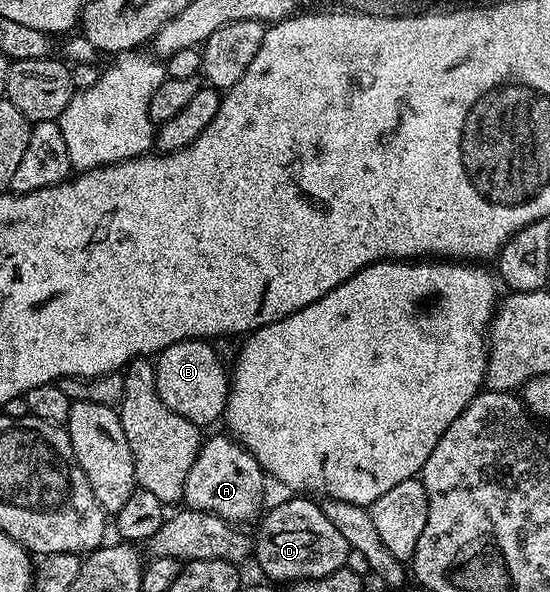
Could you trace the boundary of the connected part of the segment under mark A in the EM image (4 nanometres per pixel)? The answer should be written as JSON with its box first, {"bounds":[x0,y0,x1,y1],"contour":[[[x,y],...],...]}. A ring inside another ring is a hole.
{"bounds":[183,434,266,526],"contour":[[[228,434],[223,435],[212,436],[209,440],[207,437],[201,443],[198,458],[194,458],[194,466],[190,466],[190,474],[186,474],[183,503],[193,512],[209,512],[218,518],[229,520],[231,524],[244,526],[247,525],[247,520],[254,519],[255,521],[265,511],[264,480],[266,481],[266,473],[264,467],[235,438]]]}

